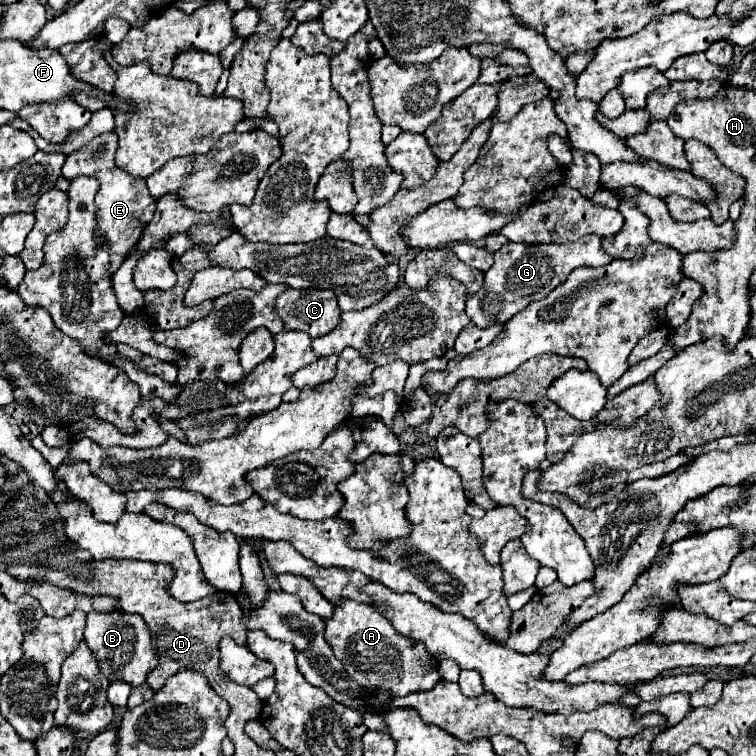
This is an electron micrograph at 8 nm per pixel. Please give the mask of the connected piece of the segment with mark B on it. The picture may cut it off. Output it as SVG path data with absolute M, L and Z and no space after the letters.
M87 613L87 627L85 627L85 641L93 655L99 661L99 669L109 681L127 681L131 685L145 683L147 675L159 665L159 657L151 647L151 635L147 631L147 623L139 615L129 613Z

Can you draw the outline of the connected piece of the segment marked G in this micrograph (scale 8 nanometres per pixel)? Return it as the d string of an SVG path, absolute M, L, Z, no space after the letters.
M587 235L571 245L523 245L507 243L493 253L495 263L485 273L481 289L467 299L467 315L479 327L505 323L529 303L547 297L557 285L561 285L575 267L581 265L607 265L613 259L601 247L599 235Z

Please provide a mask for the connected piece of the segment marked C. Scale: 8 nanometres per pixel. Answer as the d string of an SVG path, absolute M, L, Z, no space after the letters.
M287 289L277 297L277 313L285 329L303 329L313 339L339 323L337 295L327 289Z

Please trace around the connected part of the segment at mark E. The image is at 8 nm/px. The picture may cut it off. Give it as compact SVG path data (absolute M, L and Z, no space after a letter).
M105 133L95 139L91 139L87 145L71 153L62 167L62 175L67 179L85 175L95 177L101 183L101 189L95 197L95 203L99 207L99 235L109 241L111 245L111 271L115 273L127 253L137 245L143 229L153 219L155 213L155 199L149 197L145 179L139 181L137 177L131 177L129 173L123 173L115 165L115 151L117 151L117 137L115 133Z

